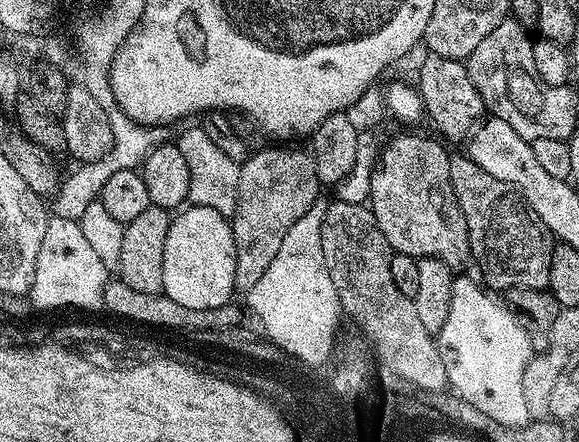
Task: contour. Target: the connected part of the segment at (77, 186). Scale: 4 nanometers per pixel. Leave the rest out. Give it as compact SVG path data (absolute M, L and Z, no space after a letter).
M111 85L108 88L88 88L88 91L100 103L106 117L109 118L110 129L113 130L114 144L103 158L92 163L81 162L75 166L76 169L68 177L66 175L62 179L53 200L53 203L55 203L53 212L54 215L70 220L79 220L80 217L86 215L92 209L90 208L91 204L94 205L98 201L101 190L109 182L110 175L120 170L138 169L150 151L154 150L168 137L166 136L168 132L166 127L142 125L128 118L128 115L117 106L116 96L113 94Z

